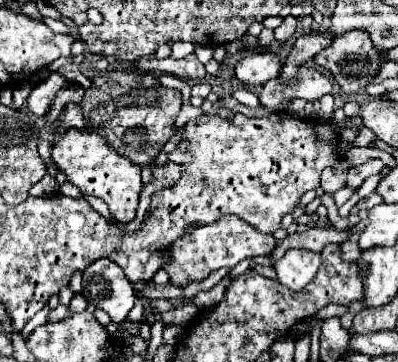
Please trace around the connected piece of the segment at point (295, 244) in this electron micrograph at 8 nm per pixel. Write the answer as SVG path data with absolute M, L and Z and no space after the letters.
M311 228L307 232L295 232L295 234L289 234L285 236L283 240L277 240L277 246L275 250L269 254L269 260L275 264L283 258L285 250L289 248L307 248L307 250L313 250L313 252L321 252L321 248L329 242L335 242L335 244L341 244L343 240L347 240L347 232L343 230L337 230L337 228Z

